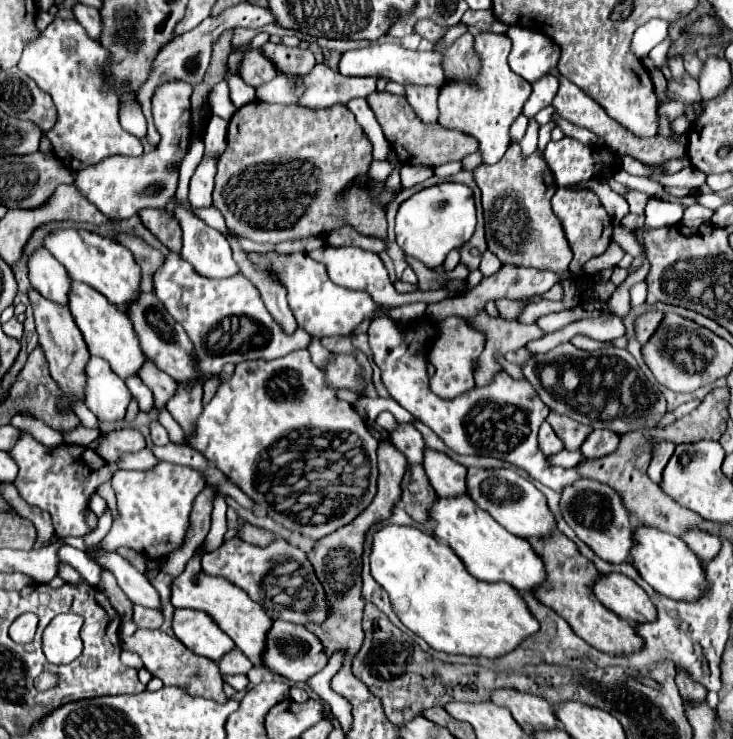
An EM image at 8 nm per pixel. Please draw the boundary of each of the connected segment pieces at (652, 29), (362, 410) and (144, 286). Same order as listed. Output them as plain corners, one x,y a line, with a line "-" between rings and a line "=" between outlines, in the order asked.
650,20
640,26
640,30
636,30
632,38
632,52
642,60
656,44
660,44
668,36
668,26
670,22
666,20
=
364,396
364,398
356,400
356,402
352,402
352,408
354,408
366,422
374,422
376,416
378,416
380,412
384,412
384,410
392,412
394,418
400,420
400,422
410,422
410,424
414,422
414,416
408,416
406,410
400,408
400,406
396,404
396,400
392,400
392,398
368,398
368,396
=
118,234
116,240
120,244
124,244
132,252
136,264
142,268
140,292
152,292
152,274
154,274
156,266
160,266
164,262
164,256
156,248
152,248
150,244
146,244
140,236
134,236
134,234

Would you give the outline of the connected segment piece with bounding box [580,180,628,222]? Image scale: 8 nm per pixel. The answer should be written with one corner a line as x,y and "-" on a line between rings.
588,180
588,182
580,182
580,184
582,184
584,188
590,188
592,192
596,192
596,194
600,196
600,200
602,200
602,204
604,204
604,208
606,208
606,212
610,214
612,220
620,222
620,220
628,214
628,202
626,202
622,196
618,196
616,192
612,192
606,182

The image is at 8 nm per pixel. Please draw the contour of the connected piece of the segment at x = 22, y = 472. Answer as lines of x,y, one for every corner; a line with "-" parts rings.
20,430
20,436
12,450
8,450
12,460
18,464
18,476
12,482
18,494
32,506
38,506
50,512
54,520
54,530
58,536
86,536
92,528
86,524
88,506
98,486
112,480
112,474
118,470
150,470
158,460
152,456
150,446
136,454
124,454
116,462
106,462
92,448
58,444
54,448
40,444
28,430

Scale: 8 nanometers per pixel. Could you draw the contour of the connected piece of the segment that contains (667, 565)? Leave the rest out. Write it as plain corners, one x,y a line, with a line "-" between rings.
640,524
634,526
634,540
636,544
630,550
630,562
656,592
674,600
694,600
704,592
708,586
706,572
696,554
692,554
692,550
688,550
688,546
680,542
678,536

